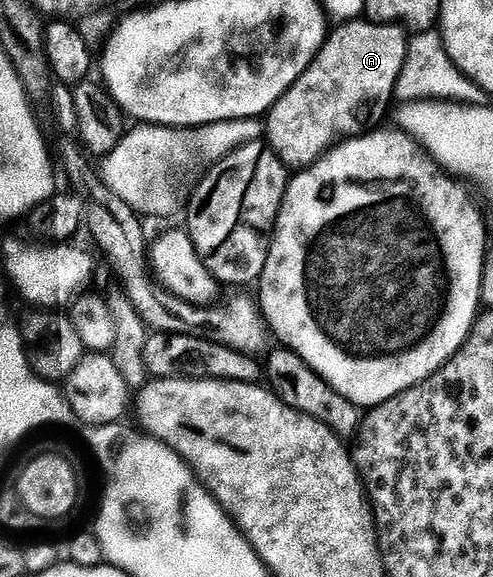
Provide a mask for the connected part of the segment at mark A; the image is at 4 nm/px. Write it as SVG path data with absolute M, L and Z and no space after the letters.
M345 21L335 27L309 68L279 97L264 120L268 146L290 169L316 163L342 137L380 128L389 102L395 99L396 83L408 55L410 36L406 28L396 22L368 21Z

